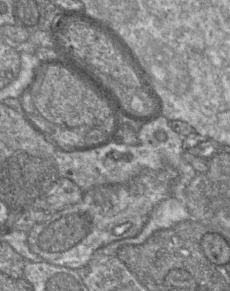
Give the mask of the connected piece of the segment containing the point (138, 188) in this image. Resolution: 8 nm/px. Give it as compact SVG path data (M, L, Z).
M162 168L160 170L145 170L141 172L138 176L130 180L125 184L118 184L118 185L102 185L96 186L86 192L83 193L83 198L78 203L68 206L64 209L57 210L47 221L36 223L32 229L28 232L28 245L32 252L37 254L41 257L41 259L49 264L67 267L70 269L77 270L81 267L84 267L92 258L93 254L98 248L106 246L112 242L122 240L125 238L132 238L137 236L141 230L143 229L144 225L148 221L151 213L156 208L156 206L166 198L168 198L172 193L172 186L175 183L176 179L178 178L178 171L175 168Z

